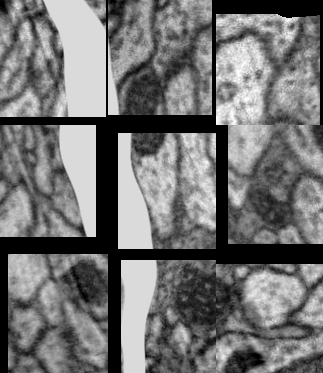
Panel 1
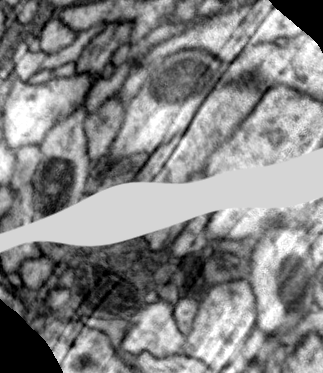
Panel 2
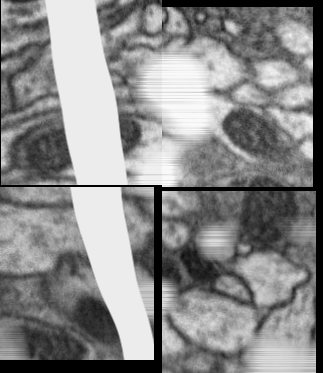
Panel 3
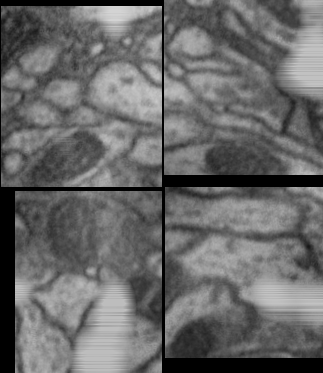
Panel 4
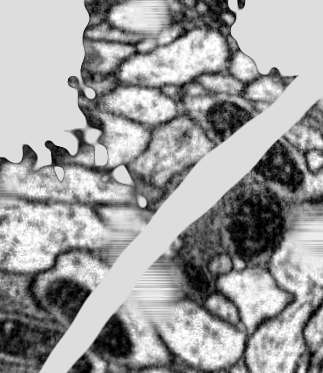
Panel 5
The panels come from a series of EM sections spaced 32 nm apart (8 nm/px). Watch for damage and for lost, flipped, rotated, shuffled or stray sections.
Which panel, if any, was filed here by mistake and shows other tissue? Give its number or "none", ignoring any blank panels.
none

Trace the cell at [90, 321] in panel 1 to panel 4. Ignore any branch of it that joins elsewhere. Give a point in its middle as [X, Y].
[26, 140]

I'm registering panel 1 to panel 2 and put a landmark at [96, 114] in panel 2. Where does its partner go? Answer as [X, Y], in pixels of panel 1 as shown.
[51, 193]

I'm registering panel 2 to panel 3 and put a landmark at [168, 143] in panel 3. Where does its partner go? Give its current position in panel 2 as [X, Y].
[127, 131]

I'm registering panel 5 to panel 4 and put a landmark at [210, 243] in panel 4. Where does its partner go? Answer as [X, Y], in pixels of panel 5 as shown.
[89, 216]

